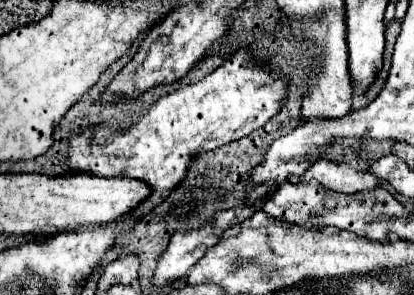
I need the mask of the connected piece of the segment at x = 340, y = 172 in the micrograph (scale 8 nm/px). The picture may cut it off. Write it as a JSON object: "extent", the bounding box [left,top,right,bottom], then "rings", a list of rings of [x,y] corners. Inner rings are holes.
{"extent":[289,160,383,194],"rings":[[[317,160],[311,170],[307,170],[305,176],[291,176],[289,180],[293,184],[299,182],[307,182],[307,180],[315,180],[321,186],[325,186],[327,190],[335,190],[335,192],[343,192],[343,194],[355,194],[355,192],[363,192],[363,190],[373,190],[383,186],[383,180],[379,180],[375,174],[371,172],[361,172],[361,170],[353,170],[347,164],[335,164],[329,160]]]}

